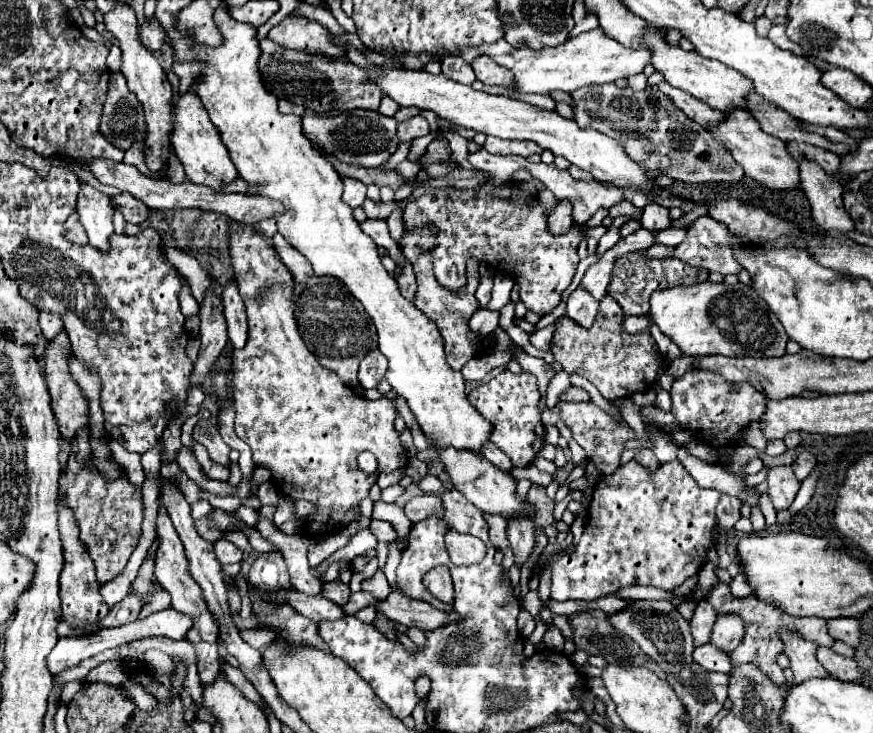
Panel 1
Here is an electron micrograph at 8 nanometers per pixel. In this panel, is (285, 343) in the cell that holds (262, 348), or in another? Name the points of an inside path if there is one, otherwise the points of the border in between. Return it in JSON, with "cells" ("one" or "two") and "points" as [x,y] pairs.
{"cells":"one","points":[[274,344]]}

